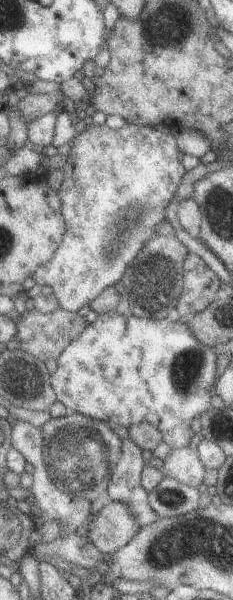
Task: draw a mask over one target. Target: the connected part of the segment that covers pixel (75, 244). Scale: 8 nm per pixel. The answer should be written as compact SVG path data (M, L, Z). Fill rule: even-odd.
M127 122L115 130L104 124L92 124L71 140L62 166L63 178L56 190L64 233L53 256L38 266L31 276L35 283L51 288L59 309L75 313L104 288L115 286L145 241L155 236L155 225L165 219L163 210L173 202L173 194L186 172L179 162L179 154L171 133Z

